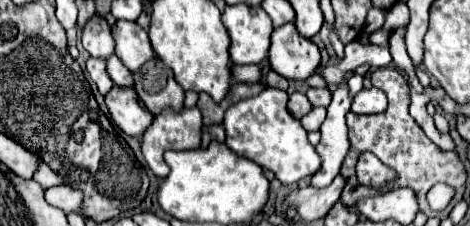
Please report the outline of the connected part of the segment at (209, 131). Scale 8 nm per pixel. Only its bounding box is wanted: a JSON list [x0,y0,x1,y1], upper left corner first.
[202,124,226,146]

